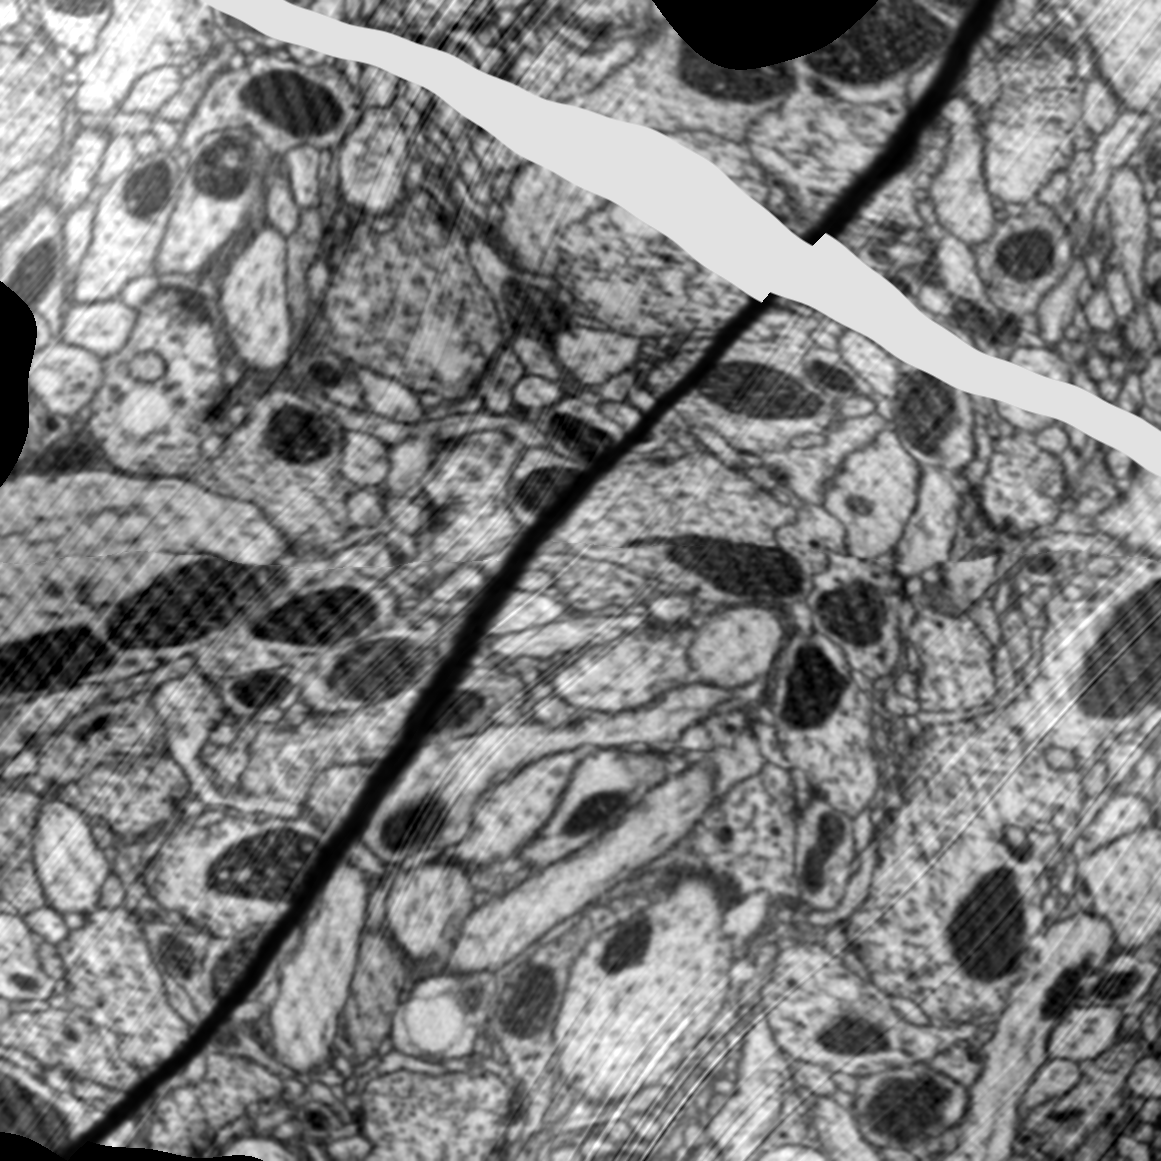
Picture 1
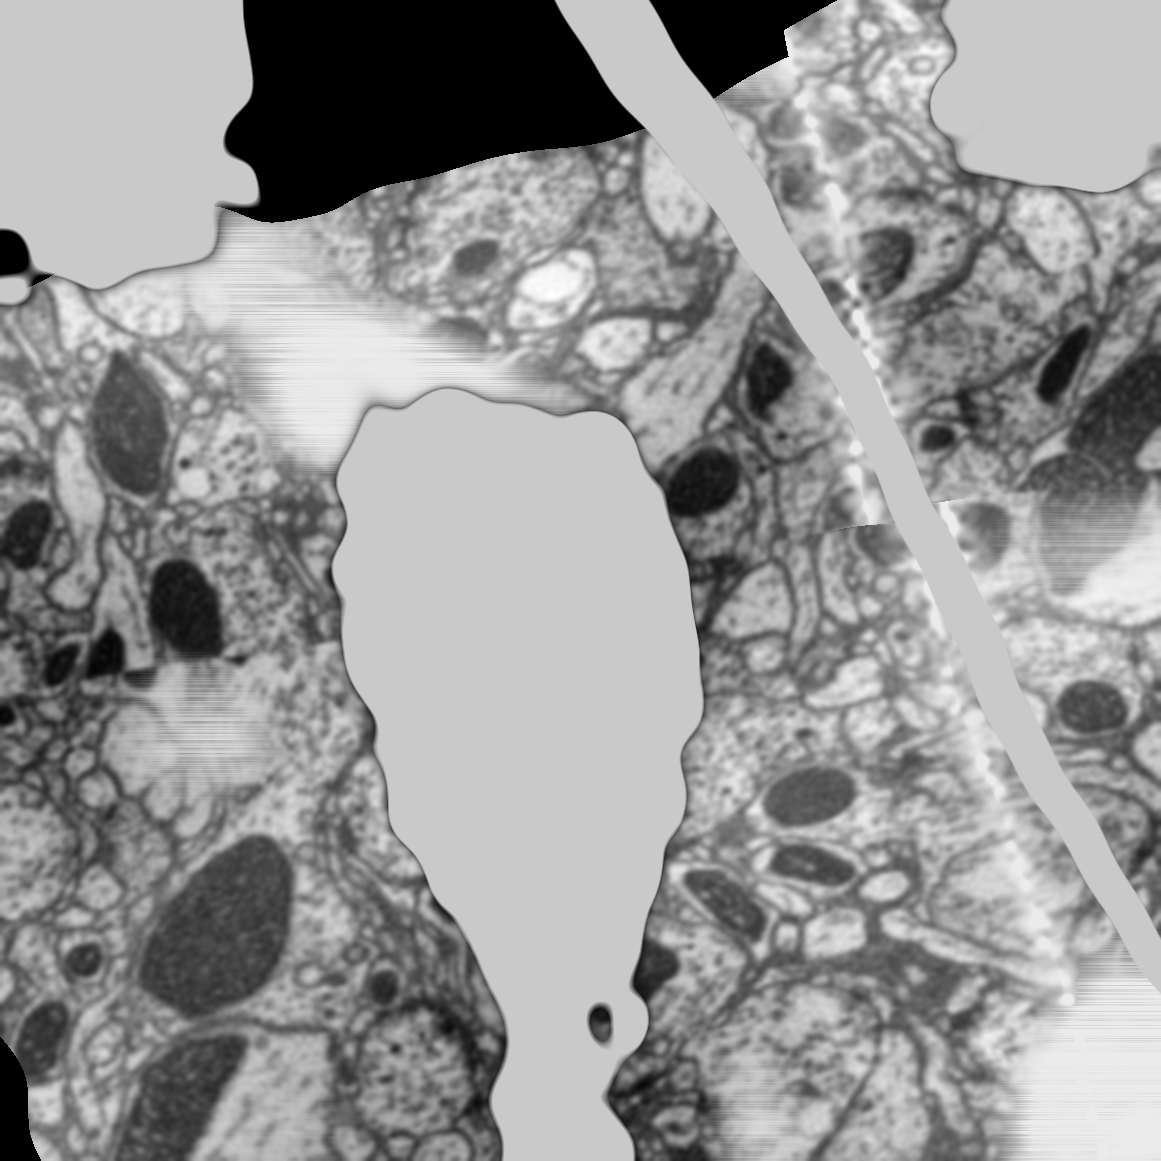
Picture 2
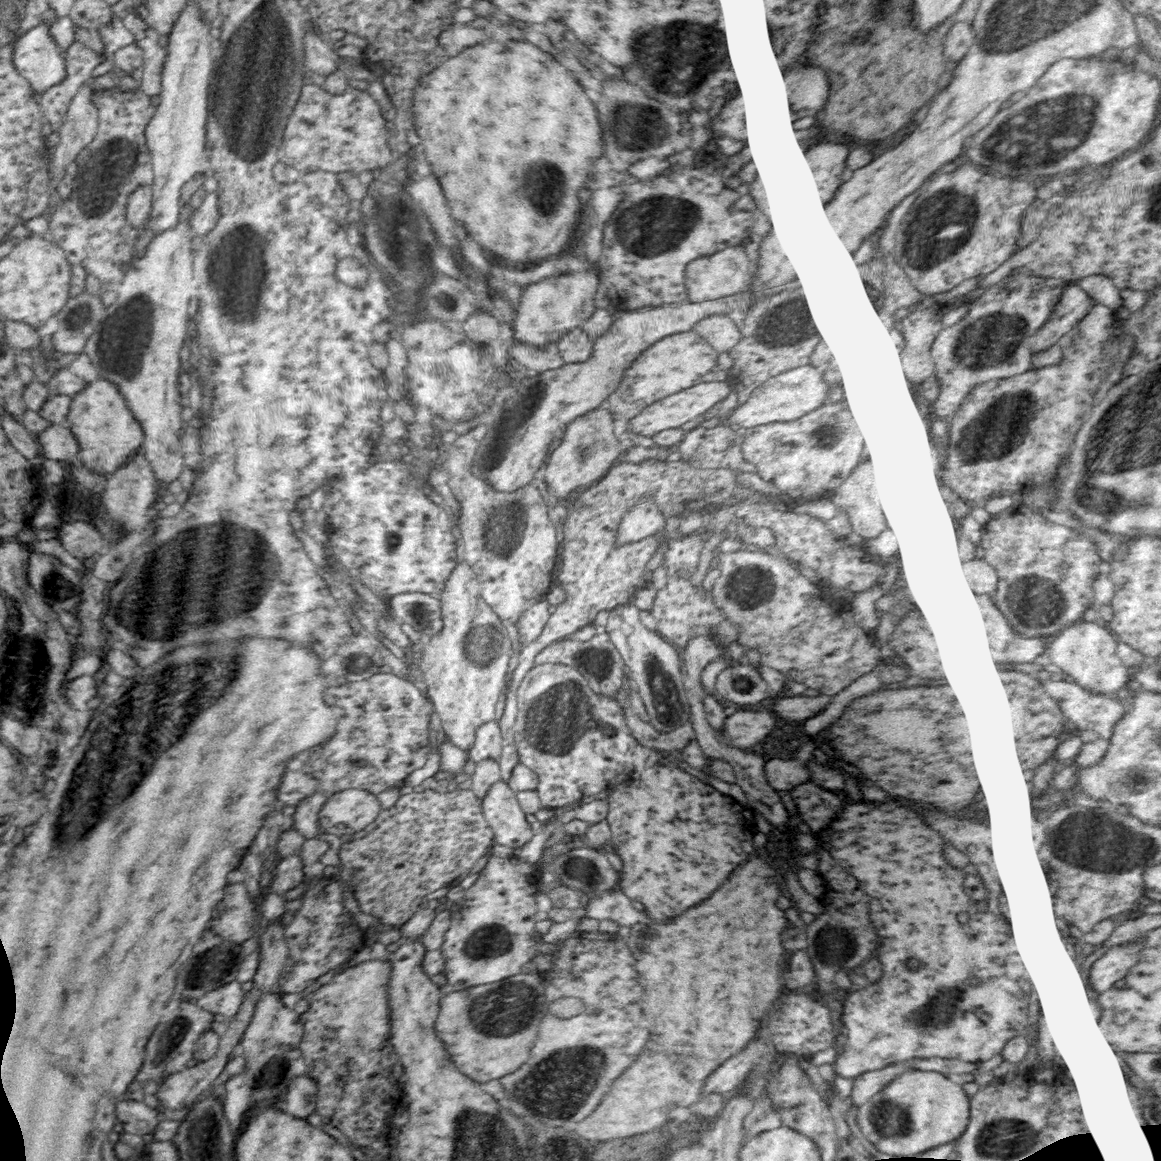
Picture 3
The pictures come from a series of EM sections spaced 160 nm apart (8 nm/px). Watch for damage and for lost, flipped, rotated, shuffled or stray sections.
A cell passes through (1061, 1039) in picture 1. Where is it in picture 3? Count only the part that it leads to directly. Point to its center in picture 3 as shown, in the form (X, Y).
(177, 134)

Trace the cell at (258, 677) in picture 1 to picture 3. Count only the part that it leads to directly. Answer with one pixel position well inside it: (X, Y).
(1074, 305)

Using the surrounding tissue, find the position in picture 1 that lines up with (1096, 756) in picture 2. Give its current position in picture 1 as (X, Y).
(332, 392)

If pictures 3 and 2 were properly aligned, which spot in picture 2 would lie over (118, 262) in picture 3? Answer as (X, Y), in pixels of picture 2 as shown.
(74, 624)

